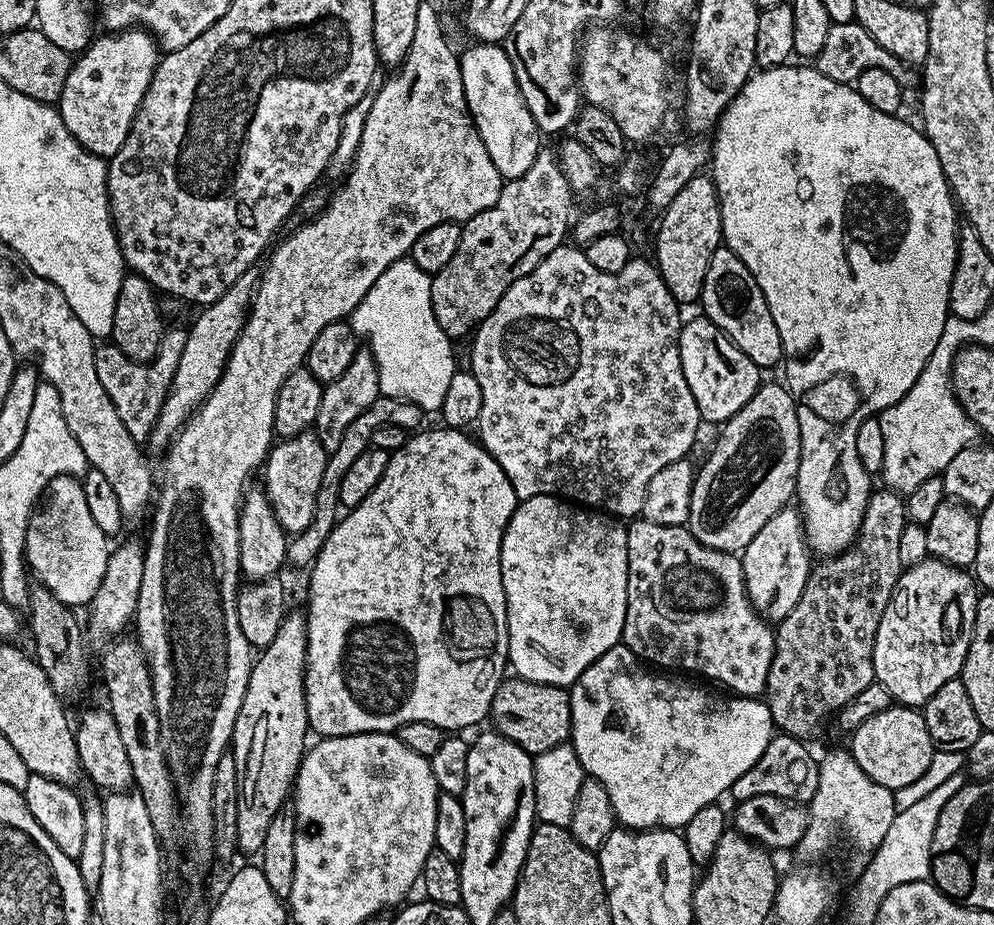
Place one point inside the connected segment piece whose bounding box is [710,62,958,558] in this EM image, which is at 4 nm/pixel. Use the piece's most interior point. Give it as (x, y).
(843, 214)

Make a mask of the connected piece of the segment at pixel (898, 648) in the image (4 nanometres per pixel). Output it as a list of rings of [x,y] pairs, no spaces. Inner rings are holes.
[[[926,558],[901,571],[896,589],[882,614],[882,622],[878,622],[872,655],[875,681],[885,686],[895,703],[922,708],[939,687],[959,677],[972,641],[977,599],[978,588],[973,577],[965,569],[955,568],[944,560]]]

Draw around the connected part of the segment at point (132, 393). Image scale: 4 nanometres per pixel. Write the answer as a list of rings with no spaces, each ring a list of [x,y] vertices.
[[[169,327],[158,346],[158,354],[147,364],[126,358],[126,354],[122,354],[122,350],[118,350],[111,342],[101,343],[97,347],[94,370],[98,370],[98,382],[102,382],[102,390],[110,394],[110,402],[114,402],[114,410],[118,410],[118,418],[122,418],[122,426],[126,426],[126,434],[130,434],[130,438],[144,442],[151,434],[154,406],[166,402],[168,391],[174,382],[174,370],[178,370],[182,350],[186,350],[187,337],[187,331],[183,327]]]

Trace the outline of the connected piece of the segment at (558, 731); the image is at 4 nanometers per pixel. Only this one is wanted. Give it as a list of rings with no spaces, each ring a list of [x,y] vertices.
[[[519,678],[500,681],[490,713],[491,727],[510,738],[531,757],[565,743],[572,735],[572,697],[568,688],[555,688]]]

